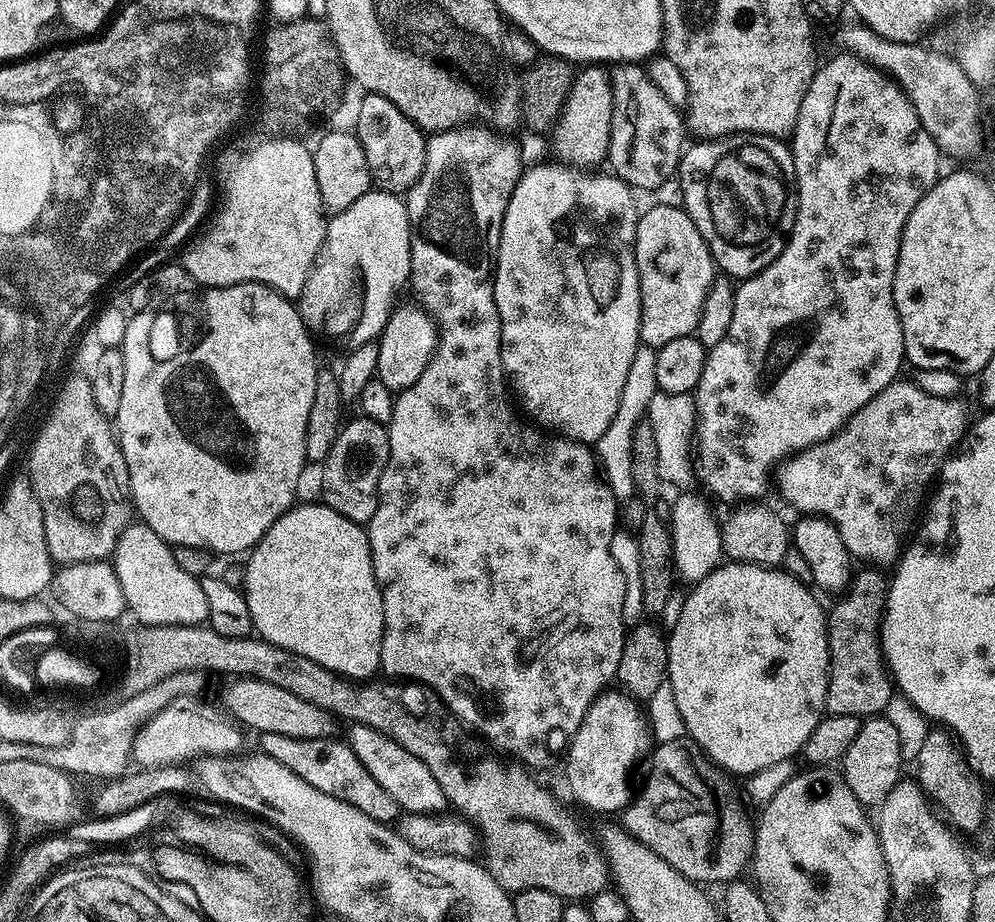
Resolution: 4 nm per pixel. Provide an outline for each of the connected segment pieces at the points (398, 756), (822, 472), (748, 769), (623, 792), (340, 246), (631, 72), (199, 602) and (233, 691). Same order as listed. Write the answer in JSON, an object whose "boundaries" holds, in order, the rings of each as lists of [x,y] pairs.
{"boundaries":[[[[353,723],[349,728],[352,729],[349,730],[348,736],[346,735],[346,743],[354,750],[354,754],[358,754],[358,762],[362,762],[362,766],[366,766],[366,770],[370,770],[370,778],[374,778],[374,782],[378,782],[378,786],[382,786],[382,790],[386,790],[386,794],[390,794],[390,798],[394,798],[394,802],[398,802],[400,809],[404,812],[443,812],[449,807],[446,794],[442,794],[442,786],[438,786],[434,774],[430,774],[428,767],[424,763],[418,762],[418,758],[414,758],[414,754],[410,754],[410,750],[398,746],[398,742],[394,742],[394,738],[374,730],[374,726]]],[[[904,379],[893,380],[886,390],[870,398],[870,402],[854,413],[848,423],[829,440],[797,453],[779,469],[780,490],[797,508],[797,513],[821,514],[832,520],[838,526],[838,534],[842,534],[842,542],[846,542],[849,554],[857,561],[864,560],[860,562],[869,562],[874,566],[895,565],[921,511],[925,499],[924,487],[933,483],[940,465],[964,439],[970,424],[968,412],[960,405],[959,399],[938,398],[922,390],[911,379]]],[[[735,562],[721,563],[719,568],[706,574],[706,578],[695,581],[691,588],[692,593],[688,592],[684,597],[678,622],[666,636],[668,642],[666,681],[673,688],[674,699],[678,704],[682,722],[685,723],[687,735],[717,768],[733,777],[747,778],[774,762],[792,760],[795,752],[797,755],[803,749],[806,738],[810,738],[814,726],[818,726],[818,722],[826,715],[824,703],[828,693],[828,622],[825,609],[823,607],[820,609],[820,604],[816,601],[817,593],[809,585],[800,584],[789,572],[779,567],[763,568],[757,564]]],[[[605,690],[600,697],[592,703],[590,710],[578,724],[578,746],[566,757],[563,765],[564,772],[568,775],[568,788],[572,796],[580,804],[585,804],[592,812],[616,812],[628,807],[630,791],[628,792],[628,775],[636,764],[640,755],[647,753],[650,748],[649,724],[645,713],[639,703],[633,702],[623,691]]],[[[369,190],[366,194],[362,194],[362,198],[358,198],[358,202],[354,202],[354,206],[346,206],[346,210],[335,213],[328,220],[328,229],[324,232],[324,245],[320,248],[320,253],[316,256],[316,260],[312,263],[312,269],[308,275],[308,281],[304,284],[303,291],[298,297],[298,307],[300,316],[315,333],[325,332],[328,336],[348,336],[352,332],[353,341],[356,344],[371,344],[379,337],[381,330],[386,326],[388,315],[391,314],[394,305],[397,303],[396,291],[400,287],[409,283],[412,275],[412,247],[410,246],[410,238],[412,237],[412,227],[410,226],[410,218],[408,217],[408,205],[397,193],[381,192],[379,190]]],[[[617,63],[610,75],[613,81],[614,110],[607,163],[612,163],[611,171],[614,175],[633,190],[663,189],[667,185],[664,183],[671,176],[673,179],[677,175],[680,157],[684,154],[685,117],[681,109],[675,108],[666,100],[666,94],[654,84],[649,73],[639,63]]],[[[143,522],[129,523],[127,531],[120,536],[116,543],[114,553],[114,567],[118,578],[122,582],[122,594],[129,613],[137,616],[140,624],[204,624],[208,618],[208,607],[206,606],[206,594],[202,594],[202,586],[199,579],[191,576],[186,569],[180,568],[176,561],[173,549],[150,526]]],[[[253,676],[232,678],[227,683],[224,688],[223,711],[245,729],[253,728],[256,734],[286,734],[286,738],[303,740],[333,735],[332,713],[314,706],[314,702],[305,702],[302,698],[290,694],[290,690],[282,690],[282,686],[262,682]]]]}

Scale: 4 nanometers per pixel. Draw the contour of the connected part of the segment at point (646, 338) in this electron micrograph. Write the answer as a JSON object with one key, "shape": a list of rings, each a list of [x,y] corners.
{"shape":[[[656,202],[653,205],[645,212],[643,209],[636,221],[636,265],[640,283],[640,342],[658,349],[666,346],[666,342],[674,342],[674,338],[695,333],[702,302],[706,302],[706,294],[712,289],[712,281],[717,279],[718,269],[702,234],[698,234],[698,226],[694,226],[683,207],[675,203]]]}

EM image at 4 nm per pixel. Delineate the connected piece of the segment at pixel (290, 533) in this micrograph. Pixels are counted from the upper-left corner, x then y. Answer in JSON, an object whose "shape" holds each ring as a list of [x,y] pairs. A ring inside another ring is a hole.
{"shape":[[[323,502],[299,504],[297,503],[287,512],[283,512],[278,518],[278,522],[274,522],[274,526],[270,526],[270,530],[266,530],[266,534],[256,543],[256,547],[247,553],[248,564],[246,563],[244,571],[242,591],[246,598],[246,606],[250,606],[250,618],[255,635],[274,646],[282,646],[282,650],[294,650],[294,654],[302,654],[302,658],[310,658],[310,662],[318,662],[318,666],[335,672],[337,676],[343,676],[352,682],[371,681],[375,677],[372,675],[381,671],[380,655],[384,637],[384,611],[382,610],[382,594],[372,565],[368,533],[361,525],[335,512],[329,504]]]}

